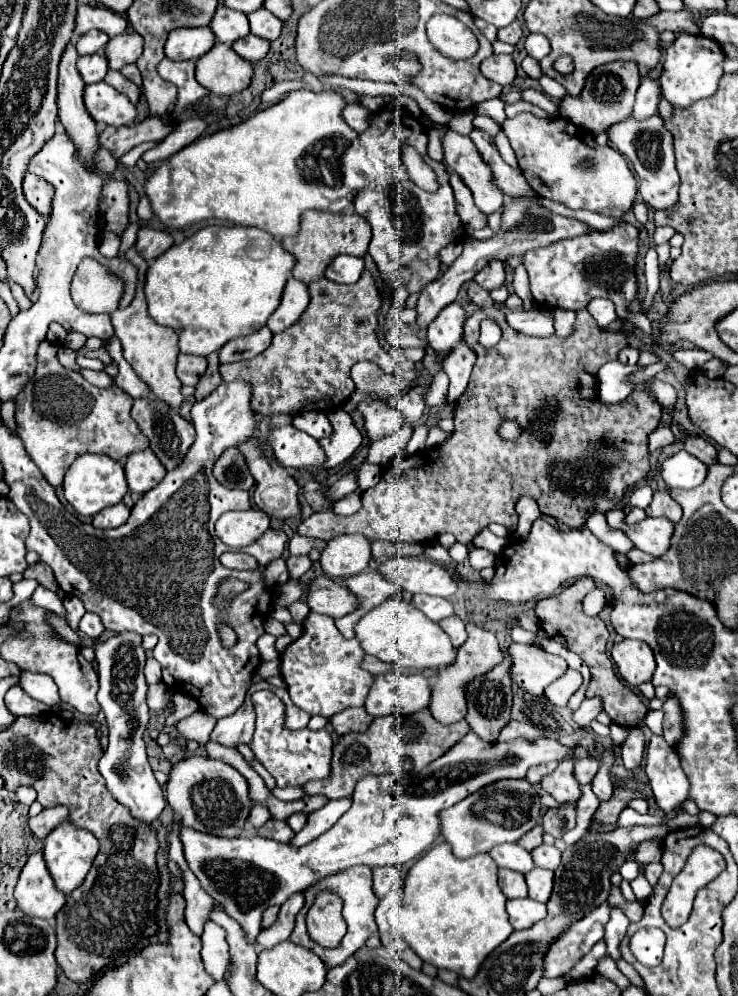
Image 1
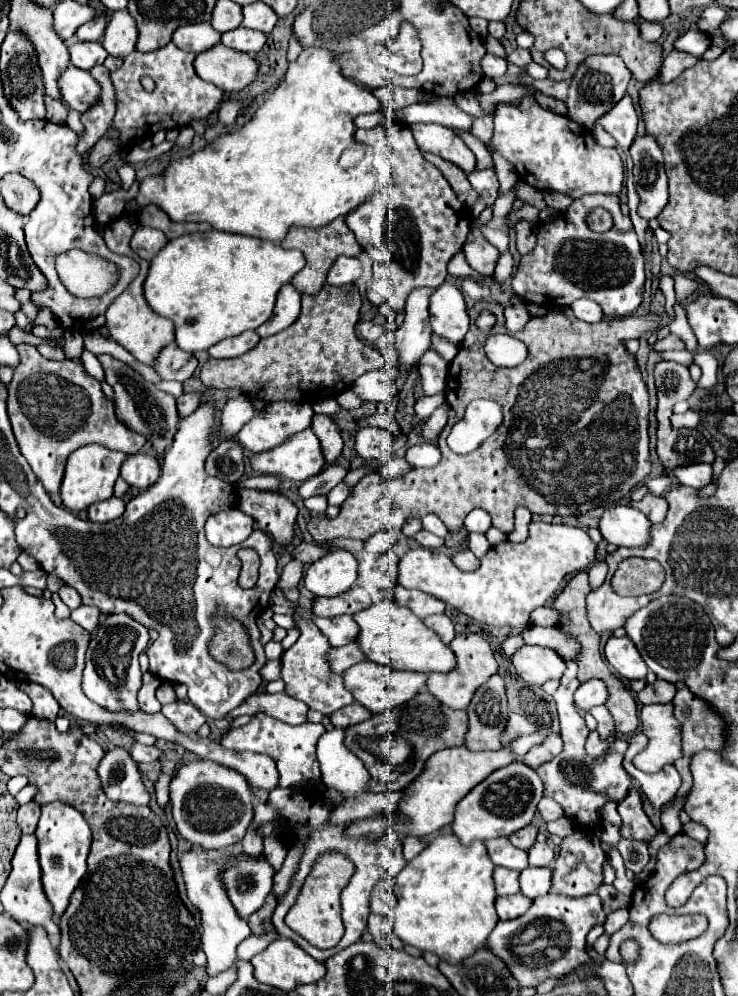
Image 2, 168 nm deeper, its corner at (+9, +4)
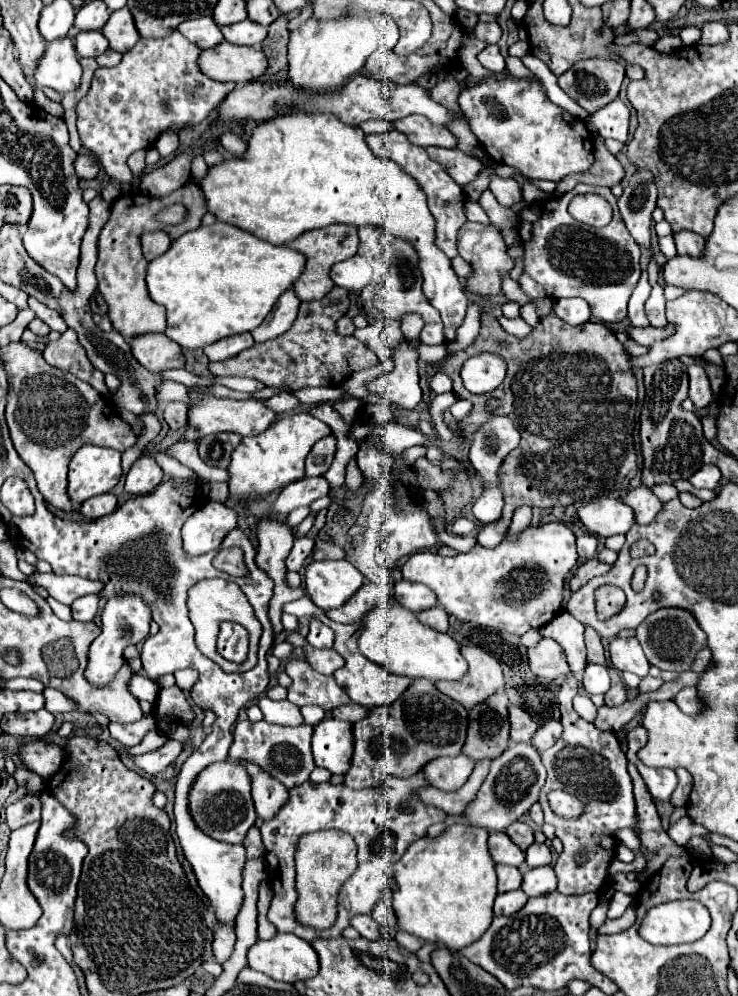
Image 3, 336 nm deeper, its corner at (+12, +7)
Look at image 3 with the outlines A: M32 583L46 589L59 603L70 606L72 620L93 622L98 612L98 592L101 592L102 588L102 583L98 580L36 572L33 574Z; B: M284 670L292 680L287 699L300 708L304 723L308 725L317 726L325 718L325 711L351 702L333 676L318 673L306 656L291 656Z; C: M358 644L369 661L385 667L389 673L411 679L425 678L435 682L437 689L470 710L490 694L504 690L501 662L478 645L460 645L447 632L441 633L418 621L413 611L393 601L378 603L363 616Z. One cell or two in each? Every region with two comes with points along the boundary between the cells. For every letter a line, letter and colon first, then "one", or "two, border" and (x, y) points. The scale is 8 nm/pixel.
A: two, border (97, 594), (85, 594), (76, 598), (69, 605)
B: two, border (300, 708), (304, 705), (316, 704), (326, 710)
C: two, border (461, 645), (459, 652), (467, 663), (464, 673), (456, 679), (439, 679), (435, 682)

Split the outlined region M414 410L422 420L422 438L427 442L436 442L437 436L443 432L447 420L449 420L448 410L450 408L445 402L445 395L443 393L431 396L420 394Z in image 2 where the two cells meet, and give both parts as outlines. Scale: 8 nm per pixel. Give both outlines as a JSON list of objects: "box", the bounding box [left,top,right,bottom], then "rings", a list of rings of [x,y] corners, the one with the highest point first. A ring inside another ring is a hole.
[{"box":[415,393,445,422],"rings":[[[443,393],[434,394],[431,396],[420,394],[415,403],[415,414],[421,418],[422,422],[426,421],[432,415],[432,412],[444,404],[445,395]]]},{"box":[422,401,450,442],"rings":[[[444,401],[444,404],[438,406],[432,415],[423,421],[422,427],[422,438],[427,442],[436,442],[437,436],[443,432],[443,428],[446,427],[448,417],[448,410],[450,410],[448,403]]]}]

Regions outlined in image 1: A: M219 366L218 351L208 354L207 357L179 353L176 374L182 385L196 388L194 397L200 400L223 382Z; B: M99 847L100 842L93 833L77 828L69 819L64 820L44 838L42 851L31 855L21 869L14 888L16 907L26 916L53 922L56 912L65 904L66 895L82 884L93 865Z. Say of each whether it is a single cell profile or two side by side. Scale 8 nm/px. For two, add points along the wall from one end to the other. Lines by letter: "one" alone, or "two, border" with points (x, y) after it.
A: two, border (206, 357), (206, 368), (194, 386)
B: two, border (42, 851), (41, 854), (45, 867), (52, 882), (59, 890), (66, 894)

